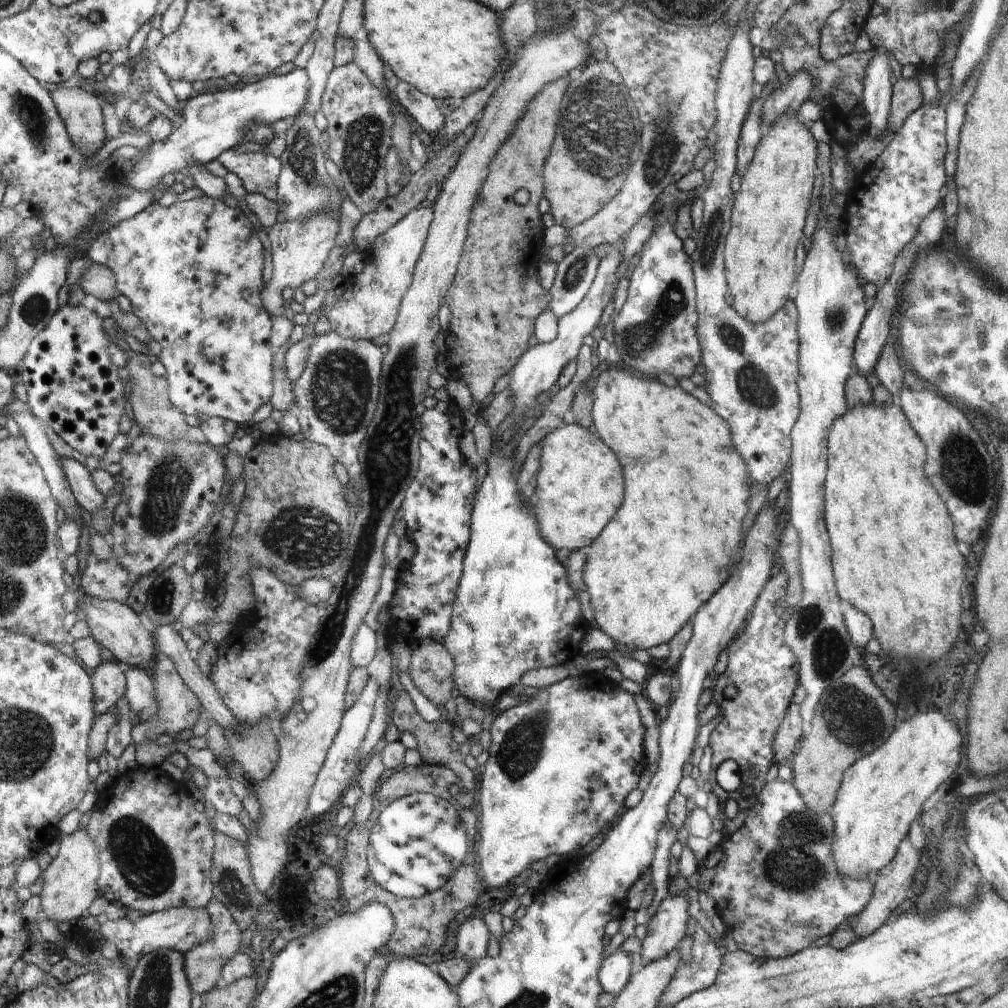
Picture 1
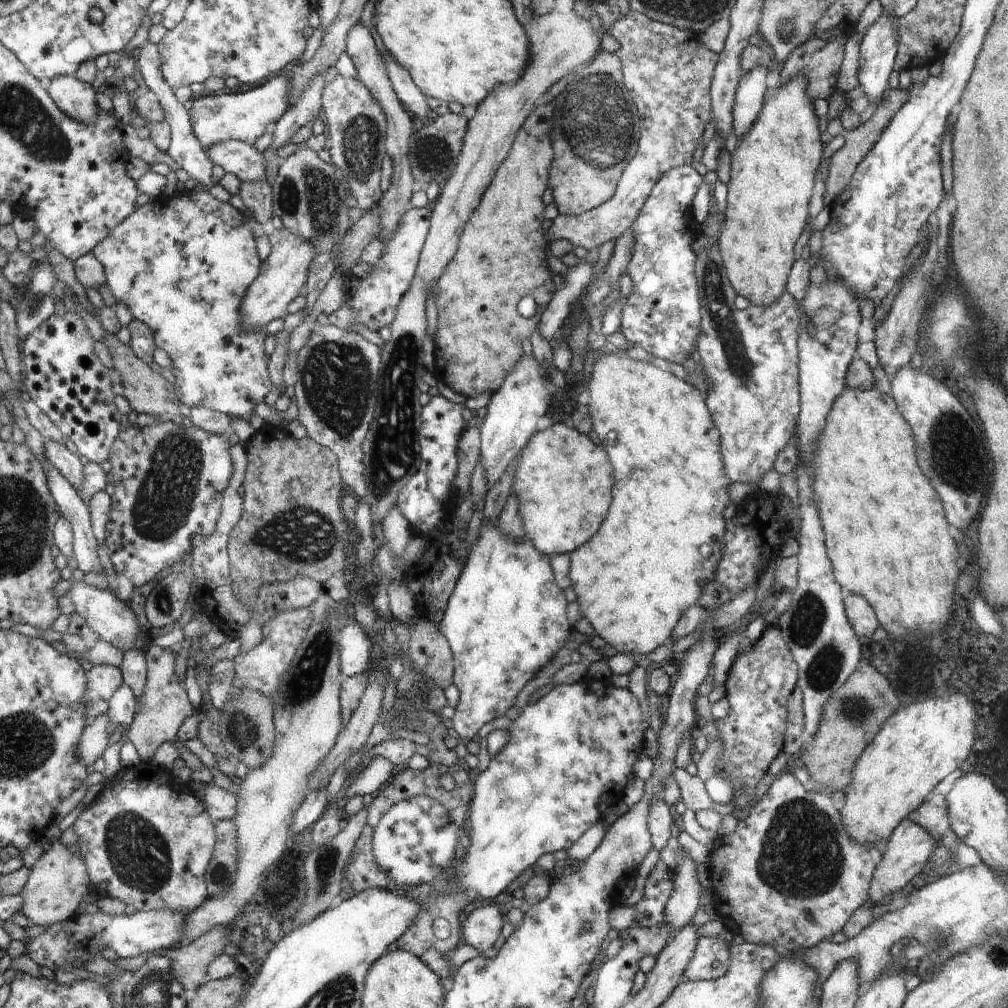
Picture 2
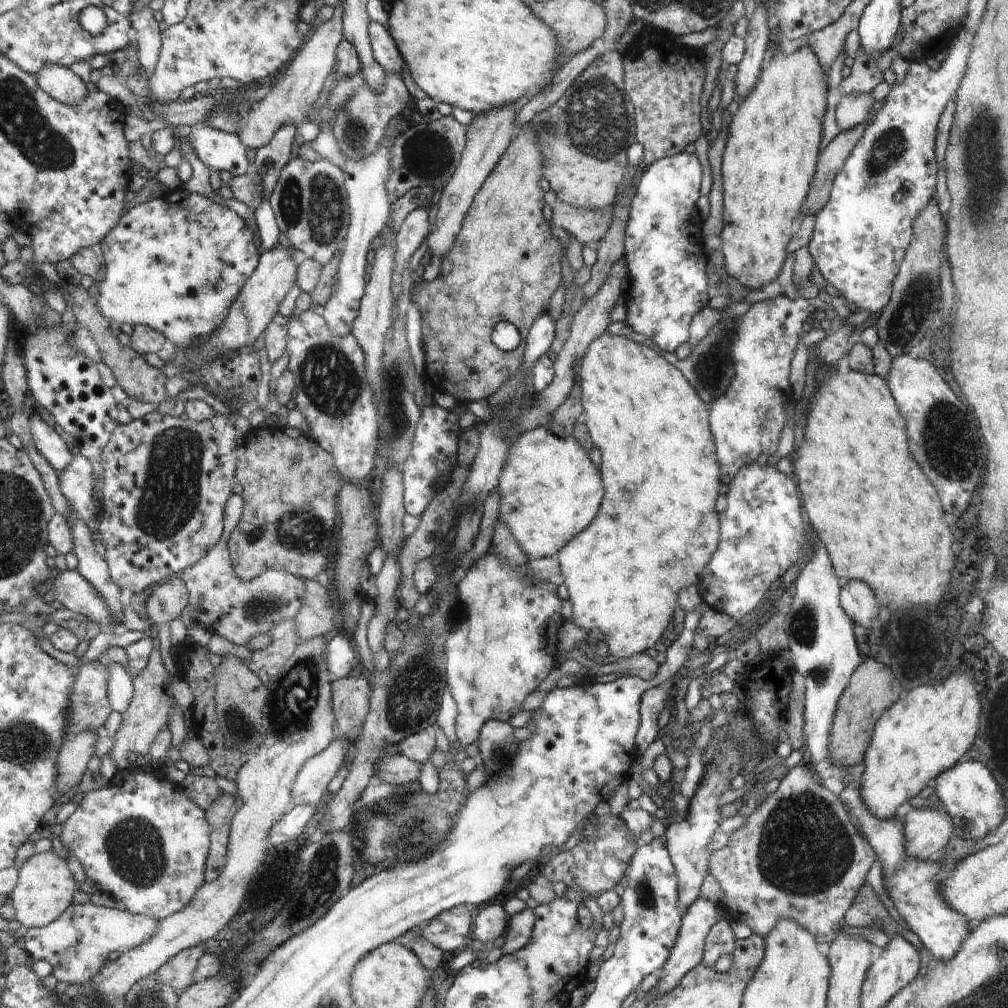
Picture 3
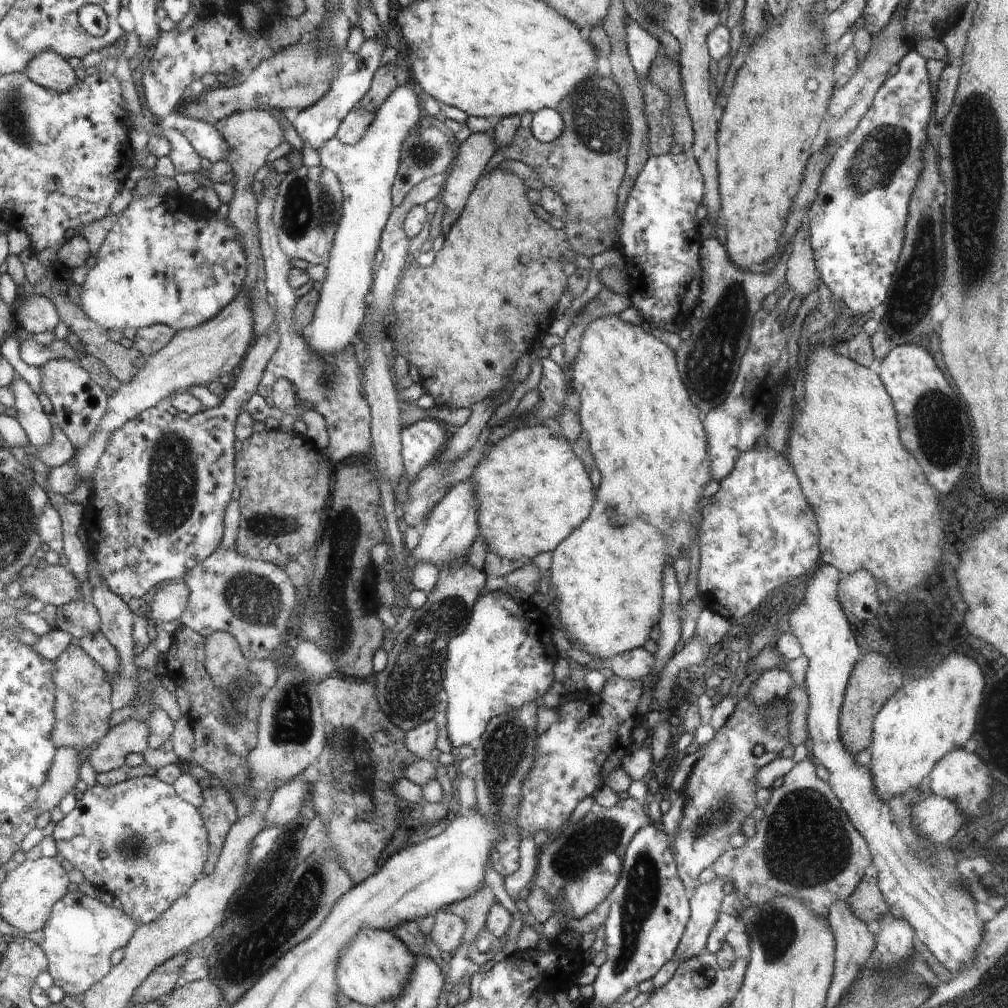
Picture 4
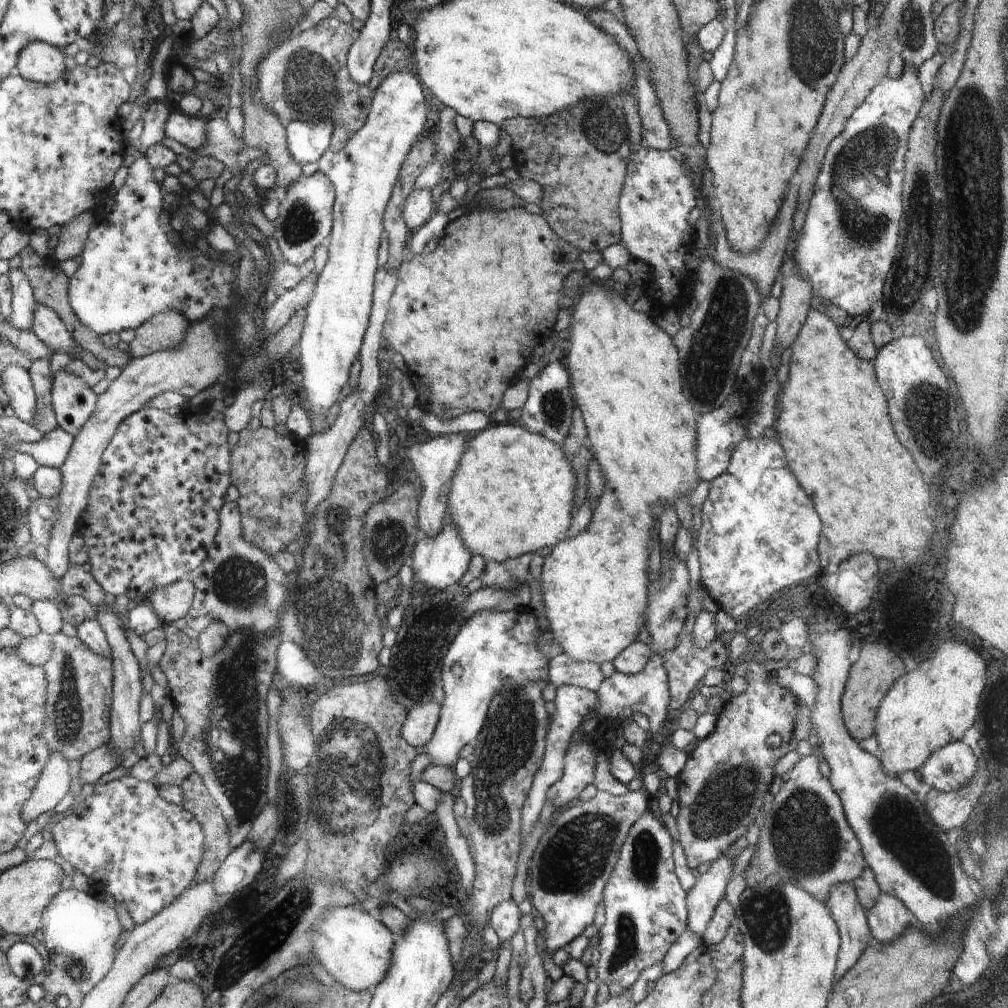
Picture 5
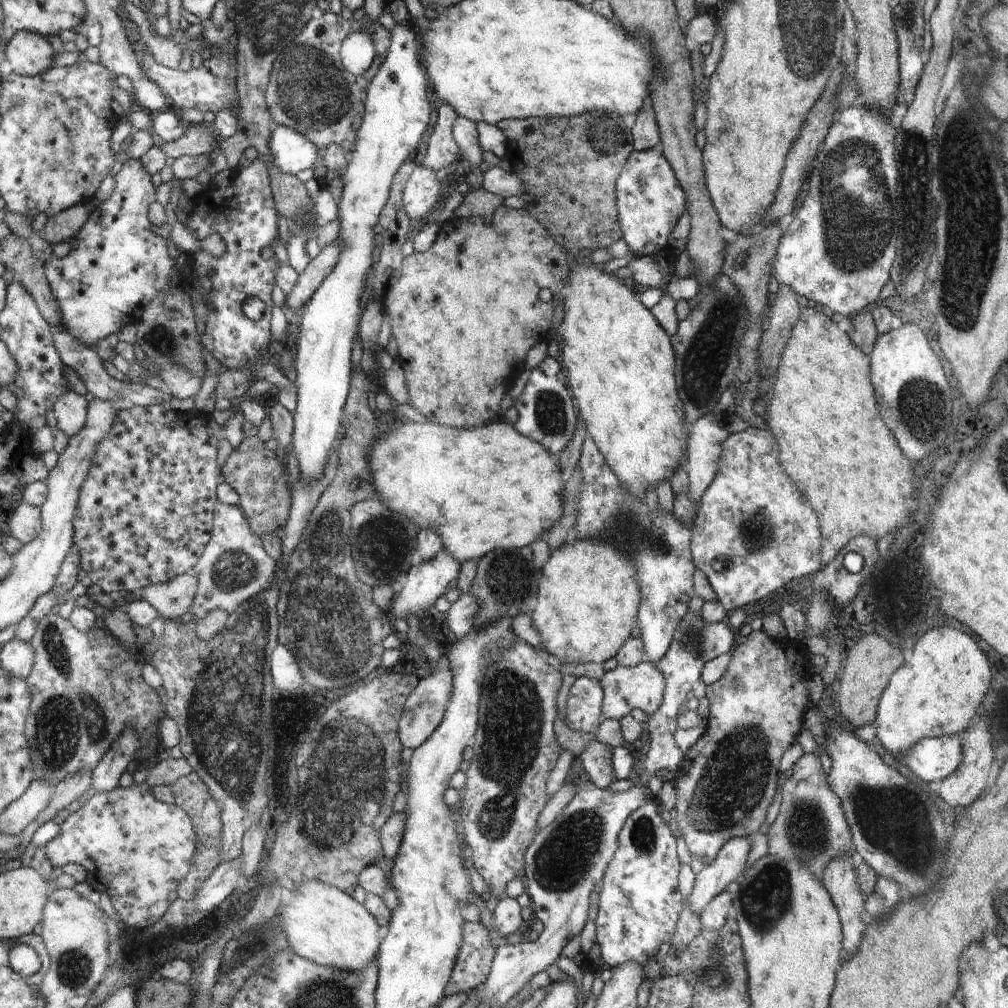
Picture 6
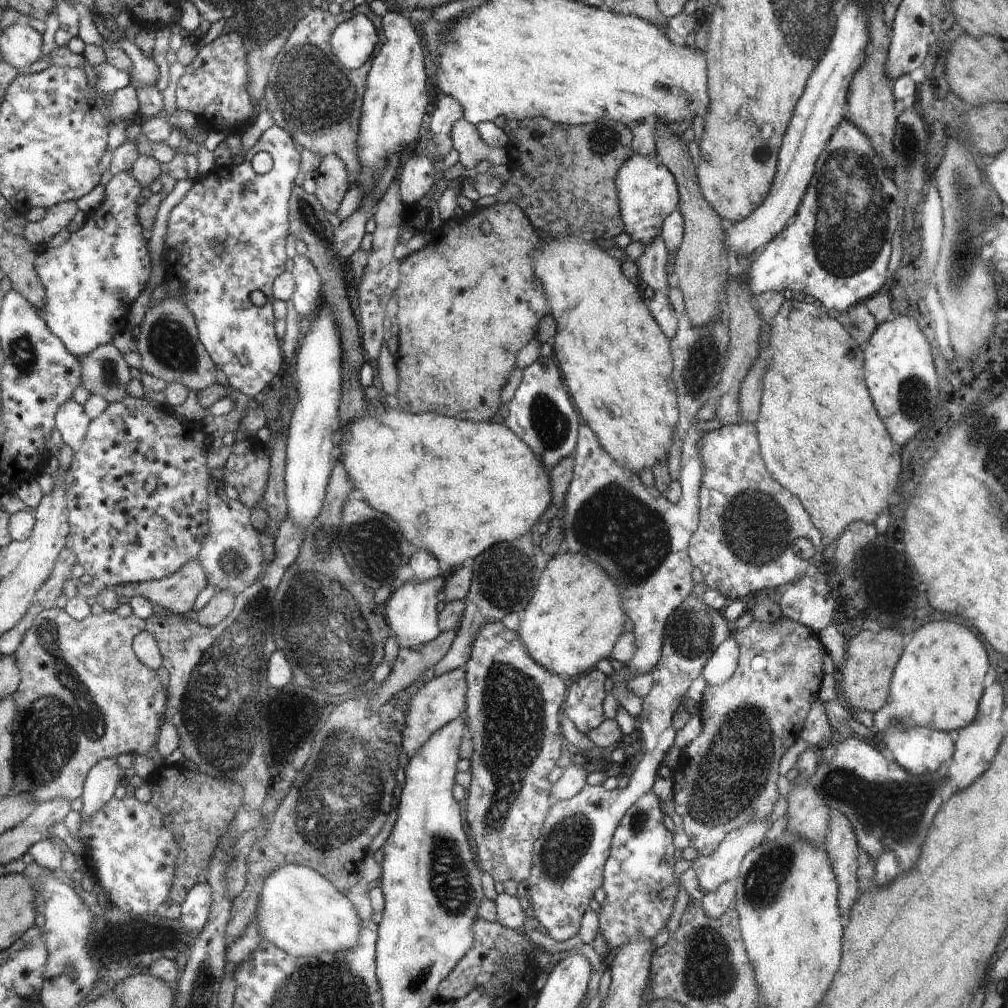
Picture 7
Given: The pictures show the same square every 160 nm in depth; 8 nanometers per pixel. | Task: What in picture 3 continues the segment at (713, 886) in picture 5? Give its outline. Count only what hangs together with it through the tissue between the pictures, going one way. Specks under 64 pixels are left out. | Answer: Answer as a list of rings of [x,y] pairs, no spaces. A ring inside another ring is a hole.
[[[700,896],[699,901],[694,902],[688,908],[688,912],[682,920],[682,928],[679,930],[678,940],[667,958],[666,964],[660,969],[660,974],[657,975],[658,982],[655,986],[656,997],[664,996],[674,990],[680,984],[684,976],[688,974],[695,966],[698,966],[703,960],[703,953],[706,952],[707,934],[715,925],[718,913],[720,913],[719,905],[706,900]]]

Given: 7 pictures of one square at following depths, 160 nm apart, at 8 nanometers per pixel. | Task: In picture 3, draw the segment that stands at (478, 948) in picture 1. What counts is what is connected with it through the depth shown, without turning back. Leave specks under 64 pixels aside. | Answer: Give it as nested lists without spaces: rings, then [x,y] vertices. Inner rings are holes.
[[[487,903],[480,907],[479,914],[474,920],[474,931],[471,938],[484,943],[490,943],[506,932],[506,912],[502,904]]]

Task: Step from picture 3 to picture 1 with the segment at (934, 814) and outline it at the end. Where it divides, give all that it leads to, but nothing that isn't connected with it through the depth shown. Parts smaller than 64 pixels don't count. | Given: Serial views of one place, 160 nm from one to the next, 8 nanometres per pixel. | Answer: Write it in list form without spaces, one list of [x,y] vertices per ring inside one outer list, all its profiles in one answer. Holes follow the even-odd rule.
[[[905,838],[902,844],[900,844],[894,860],[890,861],[874,879],[876,881],[875,896],[868,901],[863,912],[857,914],[857,916],[851,920],[853,931],[855,932],[855,941],[870,937],[871,934],[874,934],[886,923],[886,920],[889,920],[892,912],[908,898],[908,890],[910,890],[910,886],[912,886],[914,872],[918,870],[920,856],[922,856],[922,852],[911,843],[909,838]]]

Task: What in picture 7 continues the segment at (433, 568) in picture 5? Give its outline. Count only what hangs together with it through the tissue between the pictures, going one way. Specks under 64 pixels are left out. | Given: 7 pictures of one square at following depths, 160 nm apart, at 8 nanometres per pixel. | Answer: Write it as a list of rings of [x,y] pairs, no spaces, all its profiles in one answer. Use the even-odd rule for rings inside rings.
[[[442,568],[436,578],[430,578],[424,582],[409,579],[398,590],[393,590],[385,606],[387,607],[388,626],[392,628],[392,636],[400,648],[404,646],[404,648],[415,649],[418,645],[427,645],[428,642],[435,641],[439,637],[436,594],[442,590],[445,577],[446,569]]]

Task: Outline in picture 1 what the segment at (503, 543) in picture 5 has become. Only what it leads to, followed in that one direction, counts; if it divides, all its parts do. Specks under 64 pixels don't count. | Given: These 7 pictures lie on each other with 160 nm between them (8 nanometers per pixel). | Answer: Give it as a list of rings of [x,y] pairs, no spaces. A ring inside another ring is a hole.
[[[577,423],[549,432],[541,443],[541,467],[532,498],[543,538],[556,551],[578,551],[598,540],[622,504],[624,478],[615,452]]]

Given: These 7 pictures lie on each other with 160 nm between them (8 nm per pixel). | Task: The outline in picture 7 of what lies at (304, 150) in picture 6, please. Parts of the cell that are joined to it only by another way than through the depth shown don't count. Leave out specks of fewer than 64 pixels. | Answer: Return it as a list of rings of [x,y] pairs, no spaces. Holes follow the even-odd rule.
[[[277,125],[268,128],[266,132],[260,136],[260,139],[254,146],[252,146],[252,156],[259,151],[264,151],[270,154],[274,161],[274,166],[268,174],[258,175],[251,167],[250,160],[244,160],[242,164],[232,167],[215,167],[195,178],[192,187],[186,192],[186,196],[182,199],[180,204],[176,204],[170,212],[170,216],[167,222],[167,232],[164,240],[164,259],[166,261],[166,278],[165,283],[168,285],[169,290],[166,294],[166,298],[180,298],[180,302],[192,312],[194,316],[197,332],[199,334],[200,343],[204,346],[206,353],[213,361],[214,369],[221,370],[228,378],[230,386],[234,390],[238,390],[241,393],[252,399],[252,396],[256,396],[260,392],[262,386],[268,386],[274,376],[278,374],[278,370],[282,368],[282,352],[280,352],[280,342],[278,342],[278,336],[275,332],[275,324],[277,320],[274,320],[274,314],[272,314],[272,282],[284,272],[284,262],[286,262],[286,252],[284,252],[284,242],[286,242],[286,236],[288,236],[288,198],[291,198],[293,193],[292,184],[294,184],[294,178],[296,174],[300,172],[300,154],[296,150],[296,144],[294,140],[288,136],[288,133]],[[214,244],[220,244],[224,246],[220,254],[214,252]],[[260,290],[264,293],[264,296],[268,299],[265,306],[256,307],[250,300],[252,292]]]

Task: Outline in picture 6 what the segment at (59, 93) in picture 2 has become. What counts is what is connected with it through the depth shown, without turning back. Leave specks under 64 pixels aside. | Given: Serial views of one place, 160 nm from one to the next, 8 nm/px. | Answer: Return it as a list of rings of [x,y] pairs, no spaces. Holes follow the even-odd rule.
[[[24,30],[8,42],[7,60],[12,64],[14,73],[34,77],[50,73],[56,64],[56,53],[46,36]]]

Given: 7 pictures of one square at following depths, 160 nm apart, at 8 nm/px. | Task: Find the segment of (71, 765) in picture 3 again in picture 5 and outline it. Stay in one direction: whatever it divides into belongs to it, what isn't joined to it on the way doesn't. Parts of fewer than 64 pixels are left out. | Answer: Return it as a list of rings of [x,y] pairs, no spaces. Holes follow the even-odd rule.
[[[53,754],[51,761],[40,778],[35,793],[24,806],[24,819],[27,823],[37,821],[42,814],[54,812],[54,808],[70,794],[72,790],[71,762],[62,754]]]

